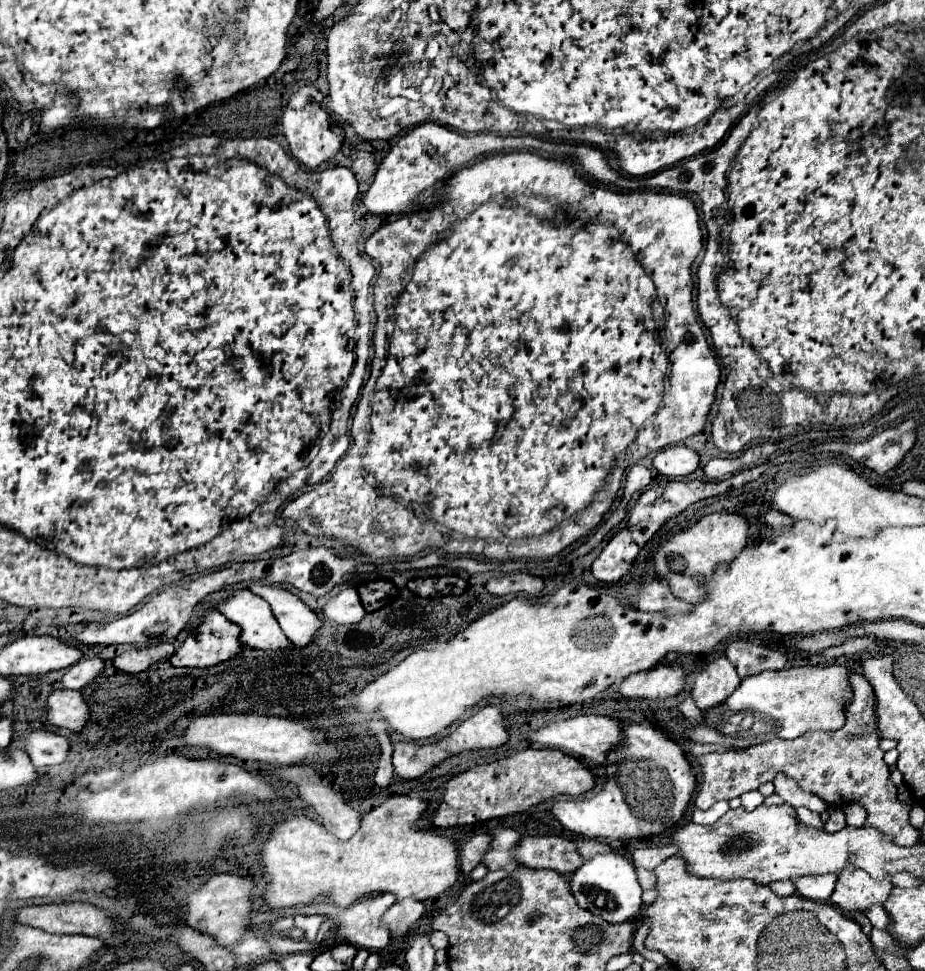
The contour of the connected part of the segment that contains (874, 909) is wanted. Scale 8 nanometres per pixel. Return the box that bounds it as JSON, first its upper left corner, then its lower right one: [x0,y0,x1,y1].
[866,905,888,929]

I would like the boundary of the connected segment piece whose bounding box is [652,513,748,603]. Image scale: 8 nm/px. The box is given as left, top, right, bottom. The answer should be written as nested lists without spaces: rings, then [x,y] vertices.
[[[710,513],[700,517],[694,525],[682,529],[680,533],[670,535],[658,545],[656,555],[652,559],[654,571],[658,577],[668,581],[672,593],[678,599],[694,603],[698,601],[698,597],[702,597],[702,581],[710,579],[714,565],[734,559],[742,551],[742,545],[746,545],[746,541],[748,523],[744,517],[730,513]]]

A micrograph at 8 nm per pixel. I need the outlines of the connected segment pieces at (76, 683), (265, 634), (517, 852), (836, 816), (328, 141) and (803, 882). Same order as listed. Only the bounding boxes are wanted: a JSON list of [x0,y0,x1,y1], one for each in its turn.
[[62,657,104,689],[214,587,290,649],[514,837,582,873],[824,809,846,833],[282,85,344,169],[790,873,836,901]]

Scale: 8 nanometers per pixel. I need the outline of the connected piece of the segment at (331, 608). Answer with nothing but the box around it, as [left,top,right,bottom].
[320,587,366,625]

